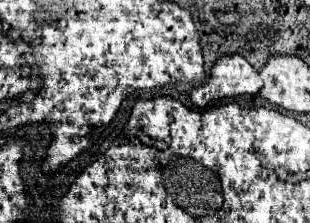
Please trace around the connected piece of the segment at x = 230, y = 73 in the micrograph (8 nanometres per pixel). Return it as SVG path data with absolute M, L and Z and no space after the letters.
M223 54L215 60L211 68L211 76L205 84L189 90L189 98L195 106L203 108L211 100L241 96L241 94L257 94L261 88L261 78L257 70L239 54Z

